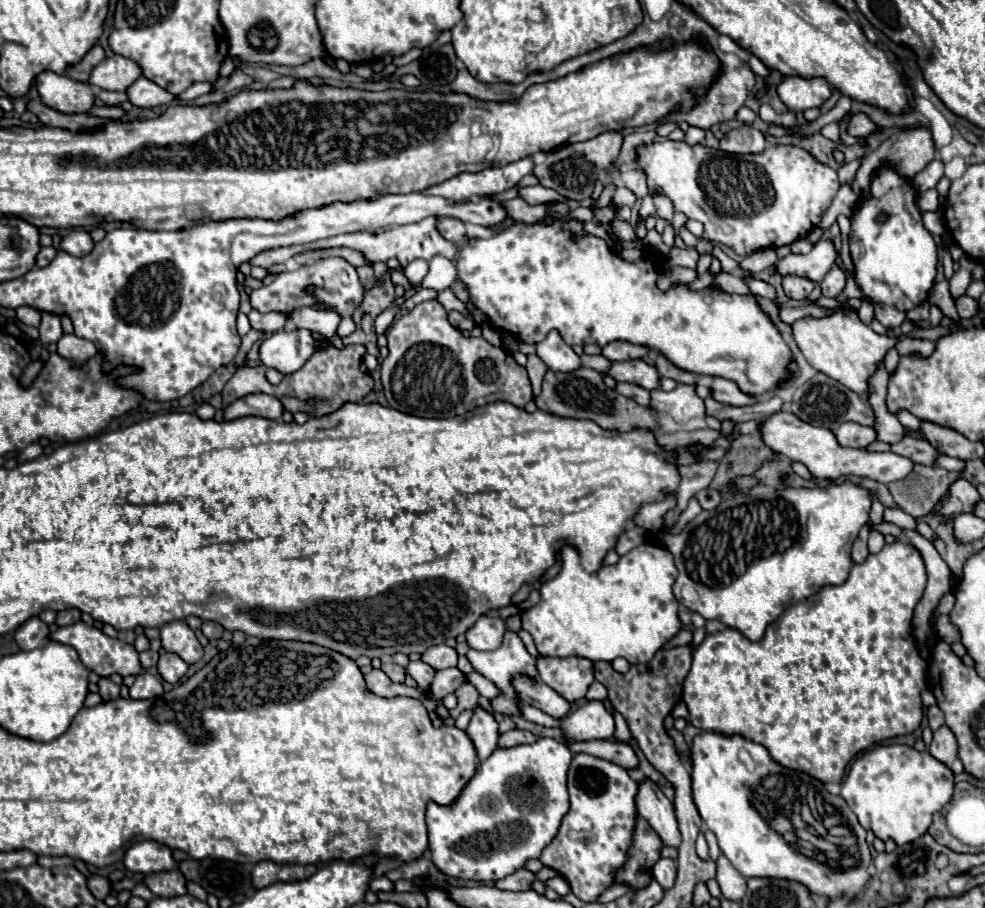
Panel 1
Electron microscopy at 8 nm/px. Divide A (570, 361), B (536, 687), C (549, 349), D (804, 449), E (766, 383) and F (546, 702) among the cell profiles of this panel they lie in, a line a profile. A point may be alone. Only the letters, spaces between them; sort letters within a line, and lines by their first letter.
A C
B F
D
E

